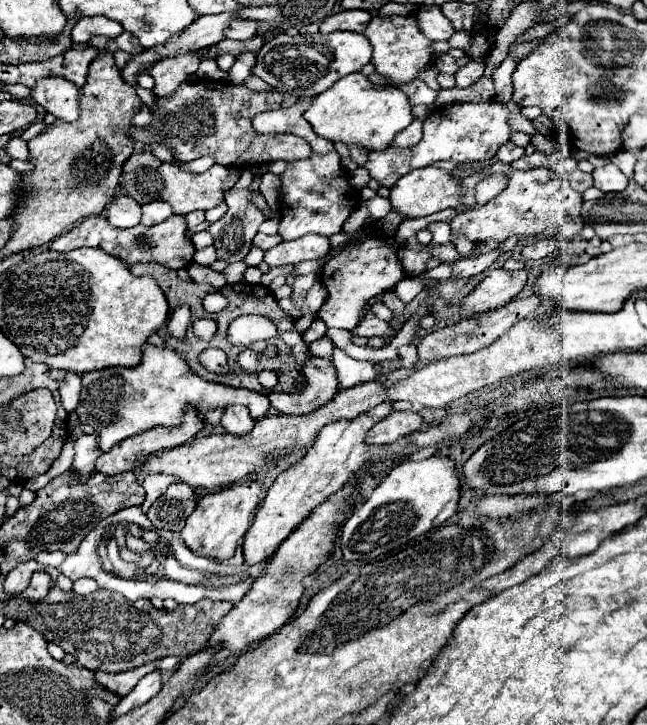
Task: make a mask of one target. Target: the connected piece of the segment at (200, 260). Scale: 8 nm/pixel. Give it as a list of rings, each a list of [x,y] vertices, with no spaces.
[[[214,246],[196,250],[193,261],[199,265],[209,266],[217,260],[216,250]]]

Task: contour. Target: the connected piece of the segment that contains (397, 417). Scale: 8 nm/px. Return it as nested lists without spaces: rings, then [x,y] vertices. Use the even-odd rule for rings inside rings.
[[[393,411],[391,415],[387,415],[387,419],[371,427],[371,431],[367,433],[367,443],[389,445],[409,433],[419,431],[421,425],[423,425],[423,419],[415,411]]]

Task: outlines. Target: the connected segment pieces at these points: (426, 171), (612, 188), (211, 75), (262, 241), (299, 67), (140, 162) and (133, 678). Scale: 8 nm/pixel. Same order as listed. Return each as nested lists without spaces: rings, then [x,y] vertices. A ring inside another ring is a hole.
[[[423,167],[423,169],[415,169],[407,175],[403,175],[391,189],[389,201],[391,201],[391,209],[397,211],[399,215],[403,215],[405,219],[417,219],[417,217],[425,217],[437,211],[443,211],[447,207],[459,207],[461,205],[461,183],[459,179],[451,177],[447,171],[441,171],[437,167]]]
[[[613,163],[595,169],[593,179],[595,179],[593,185],[605,193],[619,193],[627,187],[627,177]]]
[[[203,59],[199,63],[199,69],[195,73],[199,79],[209,79],[209,81],[227,81],[229,73],[227,71],[221,71],[217,67],[217,61],[215,59]]]
[[[257,233],[255,239],[253,239],[253,245],[261,247],[263,251],[267,251],[269,247],[273,247],[273,245],[277,245],[277,243],[281,243],[281,241],[283,241],[281,235],[263,235],[263,233]]]
[[[335,31],[329,35],[315,33],[295,37],[279,33],[257,53],[253,75],[261,77],[265,83],[279,91],[287,91],[297,97],[313,97],[329,89],[341,77],[361,71],[361,67],[371,61],[371,55],[371,43],[363,33]]]
[[[151,151],[133,153],[123,167],[123,187],[129,197],[133,197],[139,205],[149,201],[167,201],[177,215],[187,215],[195,209],[211,209],[223,199],[221,185],[227,179],[227,167],[213,165],[209,171],[195,175],[191,171],[183,171],[173,163],[165,163],[157,159]]]
[[[151,661],[151,663],[147,663],[147,665],[141,665],[141,667],[131,669],[131,671],[125,671],[125,673],[101,673],[101,671],[97,671],[97,673],[95,673],[95,679],[97,679],[105,689],[109,689],[109,691],[113,691],[113,693],[117,693],[117,695],[127,695],[127,691],[131,691],[131,687],[135,687],[137,681],[139,681],[143,675],[147,675],[147,673],[151,673],[151,671],[157,669],[157,663],[159,663],[159,661]]]

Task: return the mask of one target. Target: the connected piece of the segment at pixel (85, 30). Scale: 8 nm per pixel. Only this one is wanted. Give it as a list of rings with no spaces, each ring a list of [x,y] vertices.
[[[93,15],[93,17],[83,17],[77,21],[77,25],[73,27],[73,43],[85,43],[95,35],[105,35],[109,39],[115,39],[123,33],[123,27],[103,15]]]

